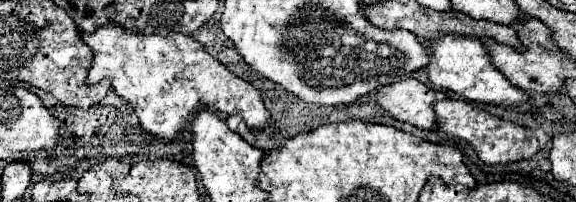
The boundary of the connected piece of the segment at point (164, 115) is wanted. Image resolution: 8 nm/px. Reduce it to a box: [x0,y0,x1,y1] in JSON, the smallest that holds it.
[82,23,270,139]

